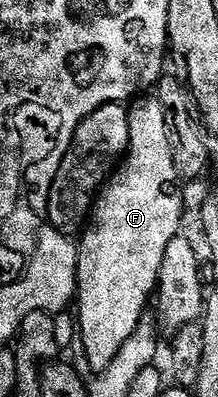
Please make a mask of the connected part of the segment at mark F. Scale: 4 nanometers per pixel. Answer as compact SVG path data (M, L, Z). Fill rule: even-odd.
M145 95L140 99L134 100L128 106L129 110L129 147L127 156L120 162L119 168L110 176L107 184L102 188L97 195L97 200L93 207L91 220L88 222L87 228L80 234L79 248L77 251L77 283L75 286L75 309L77 305L77 317L81 320L81 345L85 348L85 361L91 368L96 371L105 370L108 364L118 354L123 343L131 337L132 332L135 331L137 324L146 316L145 308L150 308L151 298L156 294L157 282L161 280L161 268L163 267L163 255L167 251L167 247L171 243L173 237L178 236L179 229L177 224L181 221L181 212L185 209L185 201L181 198L181 189L179 178L177 175L177 168L175 167L175 141L171 136L171 126L163 103L156 95Z

